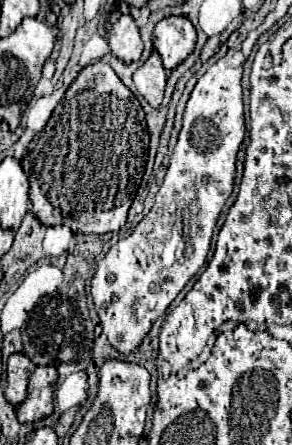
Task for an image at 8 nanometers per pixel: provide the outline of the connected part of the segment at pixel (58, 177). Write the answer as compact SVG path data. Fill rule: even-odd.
M95 62L85 66L53 110L45 130L29 142L27 154L21 158L31 184L31 212L45 226L65 224L83 234L119 232L141 184L147 150L149 132L139 100L109 64Z

